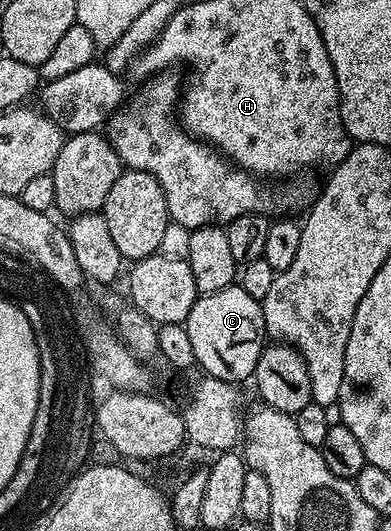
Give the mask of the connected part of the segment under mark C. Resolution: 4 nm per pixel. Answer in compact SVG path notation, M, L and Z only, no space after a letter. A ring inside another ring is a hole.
M240 284L228 285L223 291L200 294L183 324L191 338L197 365L205 368L208 376L230 383L248 382L252 378L261 350L266 348L267 334L261 303L251 299Z

